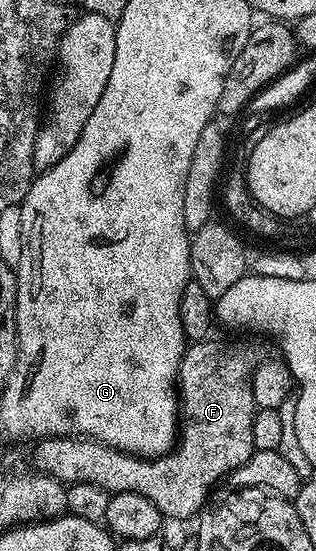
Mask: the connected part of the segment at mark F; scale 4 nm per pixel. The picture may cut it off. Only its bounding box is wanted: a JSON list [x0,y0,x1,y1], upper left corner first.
[31,341,261,520]

